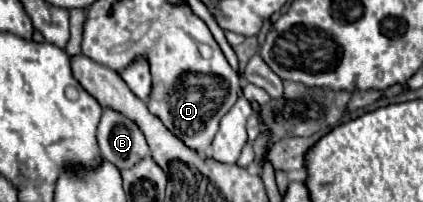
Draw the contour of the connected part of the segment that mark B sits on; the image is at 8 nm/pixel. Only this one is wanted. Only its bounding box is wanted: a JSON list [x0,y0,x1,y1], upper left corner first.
[97,108,149,170]

